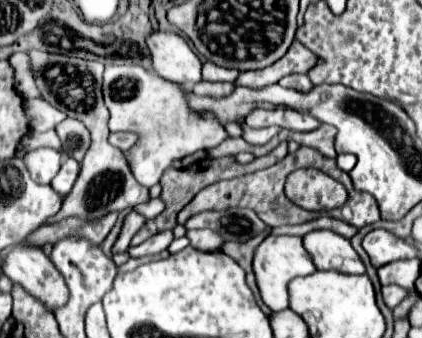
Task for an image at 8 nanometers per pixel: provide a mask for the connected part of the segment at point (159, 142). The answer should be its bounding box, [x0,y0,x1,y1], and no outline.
[102,66,228,186]

